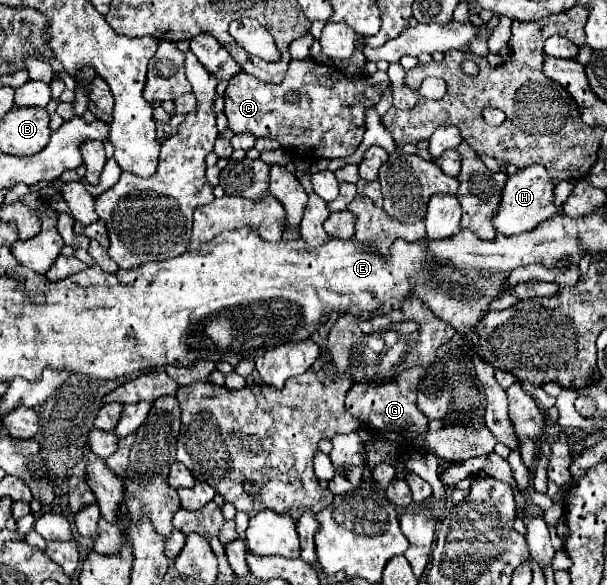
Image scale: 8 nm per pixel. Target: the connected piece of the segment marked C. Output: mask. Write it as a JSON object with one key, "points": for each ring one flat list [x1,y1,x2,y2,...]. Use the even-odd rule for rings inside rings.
{"points":[[312,58,292,60,286,78,280,84,266,84,246,72,238,72,224,92,224,114,228,118,228,128,236,134,252,132,256,138,278,140,296,160,312,162,318,158,344,158,352,156,362,142,362,110,366,104,376,104,388,84,388,74,380,70,374,76,360,74,350,78,338,68,318,64],[290,92,298,92,296,102,286,100],[358,94,362,94,364,100,358,100]]}

